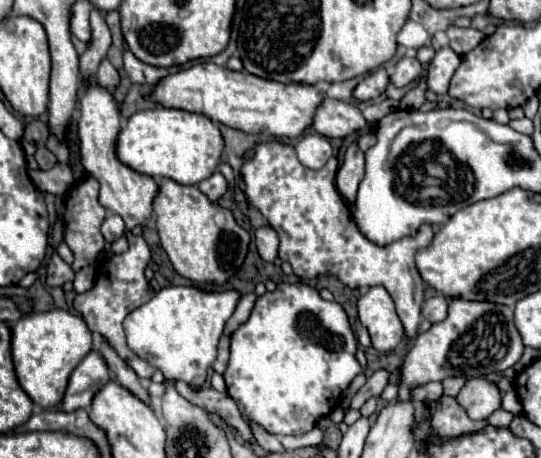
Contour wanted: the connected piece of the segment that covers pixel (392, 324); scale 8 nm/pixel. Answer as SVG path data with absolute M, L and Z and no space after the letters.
M375 286L367 294L363 294L357 302L357 312L361 324L369 330L375 350L393 352L405 338L403 324L385 288Z

